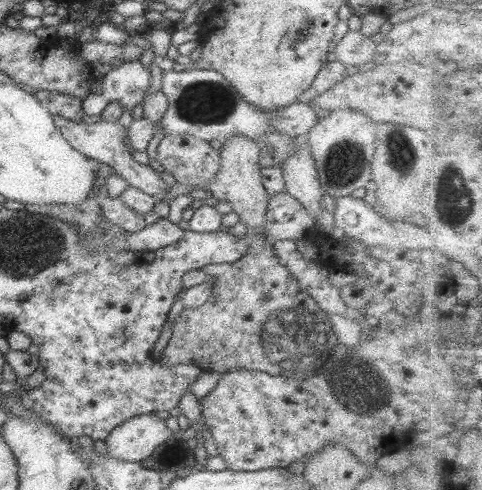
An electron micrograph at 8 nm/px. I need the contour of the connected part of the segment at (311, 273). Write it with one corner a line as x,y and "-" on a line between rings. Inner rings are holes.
280,240
274,248
281,266
285,266
291,272
291,276
297,280
299,290
305,295
309,294
322,311
343,315
359,324
363,321
364,316
359,310
343,304
339,288
328,281
328,270
303,258
295,249
294,241

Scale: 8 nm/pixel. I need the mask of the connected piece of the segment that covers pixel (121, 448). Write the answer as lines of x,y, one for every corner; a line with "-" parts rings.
143,414
113,428
104,444
110,458
120,462
140,463
171,435
163,419
157,418
155,414

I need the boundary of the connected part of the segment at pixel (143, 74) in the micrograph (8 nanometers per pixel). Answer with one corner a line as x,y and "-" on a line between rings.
139,60
121,63
117,68
109,70
100,80
101,91
83,98
83,113
85,116
101,114
105,105
112,100
119,101
123,111
133,110
144,98
150,84
149,74

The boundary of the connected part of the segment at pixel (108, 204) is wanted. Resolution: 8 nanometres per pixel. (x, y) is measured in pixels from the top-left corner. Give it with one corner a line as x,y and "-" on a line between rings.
101,191
98,195
100,197
101,215
105,221
123,228
128,233
145,228
146,224
143,221
143,215
127,208
118,197
107,198

